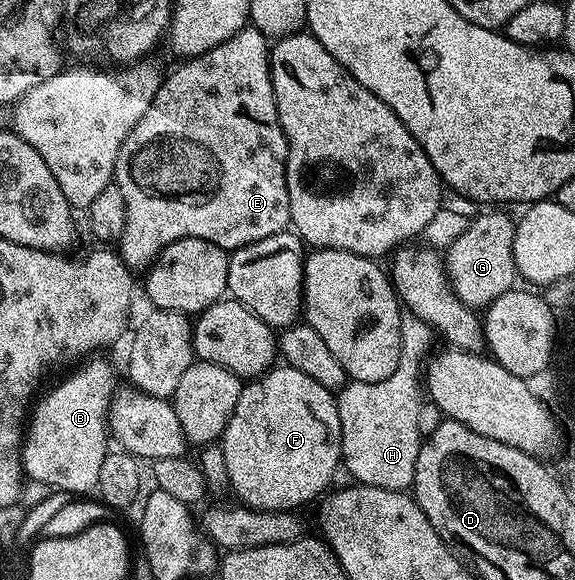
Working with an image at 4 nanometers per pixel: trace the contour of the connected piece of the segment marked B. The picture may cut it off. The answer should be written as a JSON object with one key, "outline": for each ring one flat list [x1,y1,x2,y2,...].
{"outline":[[105,357,82,362,58,387,36,400,21,444,21,466,29,479,43,481,50,489,75,491,71,493,89,493,96,488,103,457,111,447,107,420,113,392,119,386,112,365,101,358]]}

